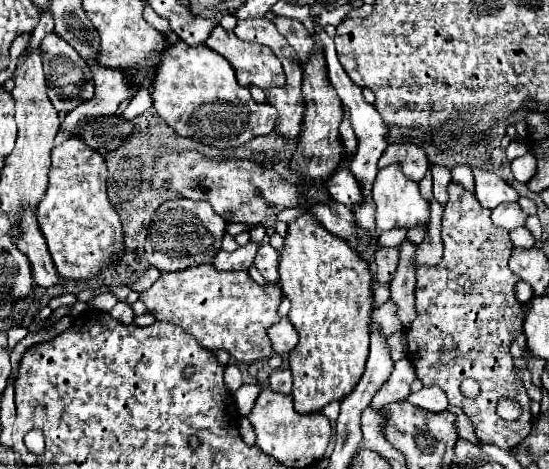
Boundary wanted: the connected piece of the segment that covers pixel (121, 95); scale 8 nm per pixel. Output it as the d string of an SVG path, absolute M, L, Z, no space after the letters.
M91 64L91 72L93 72L93 84L95 84L95 98L89 102L83 102L81 106L77 106L77 110L69 112L59 126L59 130L71 136L79 132L79 124L85 124L91 118L117 114L119 104L133 96L129 94L129 86L125 86L125 82L129 82L129 76L125 72L103 68L97 64Z

